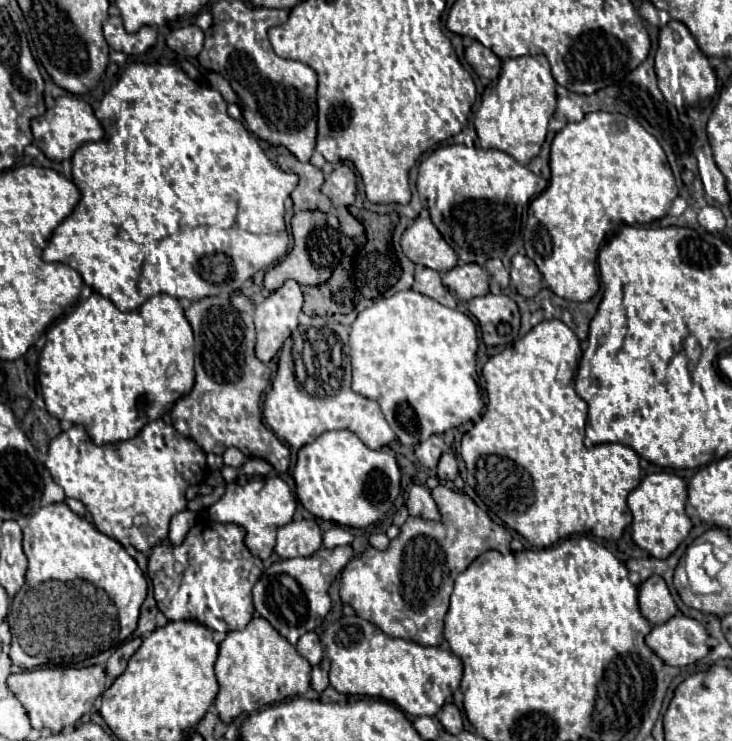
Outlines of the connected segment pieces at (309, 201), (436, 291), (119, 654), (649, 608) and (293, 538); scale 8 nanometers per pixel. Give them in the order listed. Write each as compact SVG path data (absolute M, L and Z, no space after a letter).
M282 154L278 156L278 166L286 172L298 174L300 182L292 192L292 202L296 210L320 210L320 212L330 212L332 204L330 200L320 192L320 186L324 182L322 170L318 170L312 164L298 162L296 156L292 154Z
M418 268L416 276L414 276L412 290L434 298L434 300L438 300L440 304L444 304L444 306L448 306L448 308L456 308L454 296L444 288L444 284L442 284L442 280L440 280L440 272L436 272L436 270Z
M131 638L130 641L122 643L114 650L106 663L106 673L113 679L117 678L128 664L128 660L138 650L142 640L140 638Z
M656 574L640 584L638 604L642 616L654 626L670 620L678 612L664 578Z
M294 520L278 530L274 552L280 558L310 556L322 544L322 532L316 520Z

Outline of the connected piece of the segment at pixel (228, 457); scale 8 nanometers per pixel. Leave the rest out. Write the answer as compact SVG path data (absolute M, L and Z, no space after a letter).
M226 450L226 454L224 454L224 464L226 464L226 466L242 468L246 460L248 460L248 458L246 458L240 450Z

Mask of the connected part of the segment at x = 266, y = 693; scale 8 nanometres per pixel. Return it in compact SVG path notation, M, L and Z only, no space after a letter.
M254 616L244 630L228 632L220 642L216 660L216 678L220 692L216 696L216 710L222 722L232 722L238 714L258 710L258 702L282 702L290 696L300 696L310 686L310 664L296 652L296 648L282 638L268 620Z

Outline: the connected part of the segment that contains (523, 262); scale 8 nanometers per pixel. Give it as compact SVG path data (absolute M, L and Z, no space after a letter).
M516 254L512 258L512 270L510 270L512 284L516 286L518 294L524 298L532 298L542 290L542 274L538 272L536 264L522 254Z

